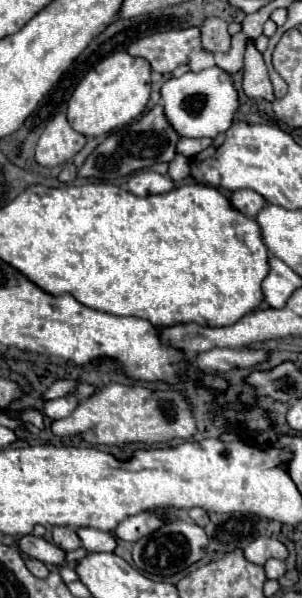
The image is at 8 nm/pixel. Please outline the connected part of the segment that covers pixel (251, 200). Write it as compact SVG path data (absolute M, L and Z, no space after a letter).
M247 188L233 192L233 194L229 196L229 202L231 202L231 206L233 206L235 210L239 210L241 214L245 214L245 216L249 216L249 218L257 216L257 212L265 206L265 198L259 196L257 192L253 192L253 190L247 190Z

